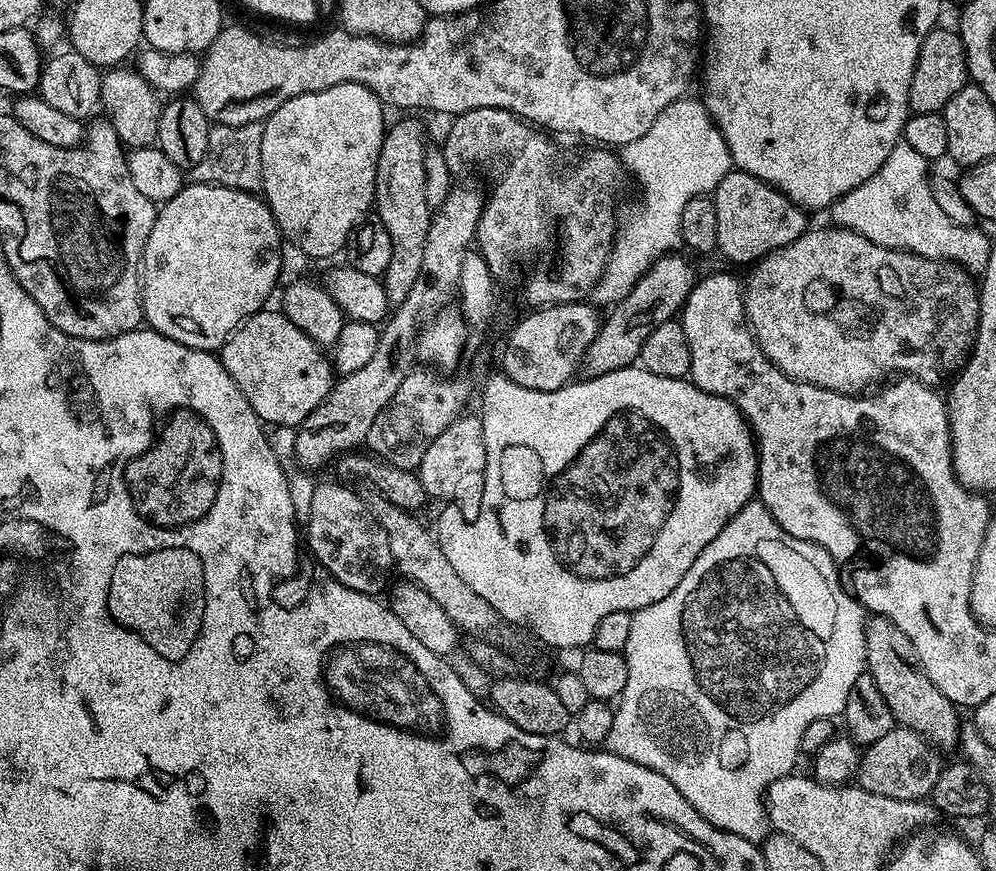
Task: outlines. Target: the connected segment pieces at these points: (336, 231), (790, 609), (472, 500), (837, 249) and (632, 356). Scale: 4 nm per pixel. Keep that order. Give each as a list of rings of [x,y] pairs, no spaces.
[[[339,84],[326,90],[290,98],[263,121],[263,199],[274,214],[281,237],[304,256],[324,260],[345,251],[357,224],[373,211],[376,199],[376,167],[382,150],[386,123],[385,105],[361,84]]]
[[[759,502],[747,504],[728,525],[694,558],[694,566],[686,570],[682,582],[662,598],[662,602],[654,602],[645,608],[638,608],[632,613],[630,622],[630,639],[627,640],[623,653],[626,658],[626,690],[622,690],[615,705],[614,726],[610,726],[610,734],[606,741],[607,751],[618,754],[622,758],[630,758],[630,762],[638,762],[638,766],[646,766],[650,770],[658,770],[682,793],[682,798],[706,818],[714,827],[726,830],[730,834],[738,834],[738,838],[746,838],[753,842],[763,842],[770,835],[768,811],[764,809],[764,793],[778,778],[793,775],[796,759],[802,756],[800,743],[802,730],[814,722],[814,718],[836,718],[846,706],[846,698],[850,698],[850,690],[854,682],[866,670],[866,638],[864,626],[866,609],[842,579],[841,569],[830,558],[822,546],[812,544],[809,540],[794,538],[794,534],[786,534],[778,522]]]
[[[461,415],[434,442],[430,442],[430,450],[422,458],[418,475],[425,493],[436,500],[445,500],[456,507],[455,511],[465,518],[478,514],[482,506],[482,490],[486,474],[486,442],[482,434],[482,422],[479,415]]]
[[[827,226],[828,228],[809,227],[808,231],[798,237],[790,246],[779,248],[755,261],[751,265],[748,280],[743,281],[744,286],[744,312],[748,315],[748,326],[752,329],[752,335],[760,344],[760,349],[770,358],[778,370],[782,370],[791,380],[801,380],[807,384],[813,384],[819,388],[829,388],[835,392],[847,392],[849,394],[864,394],[873,386],[879,385],[883,376],[891,377],[892,371],[896,374],[912,376],[924,384],[939,385],[943,376],[951,377],[964,367],[968,361],[973,344],[976,342],[976,331],[980,325],[980,289],[973,273],[953,264],[951,260],[931,260],[925,256],[919,256],[913,252],[901,252],[898,248],[878,246],[862,234],[851,232],[845,228]]]
[[[665,254],[648,267],[646,274],[622,299],[611,305],[609,316],[603,317],[594,342],[584,355],[582,372],[585,377],[610,374],[619,368],[635,365],[640,358],[642,342],[662,322],[673,319],[683,309],[690,290],[698,283],[696,268],[680,254]]]

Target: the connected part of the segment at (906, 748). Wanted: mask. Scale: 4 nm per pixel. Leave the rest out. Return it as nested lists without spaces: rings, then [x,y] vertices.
[[[895,727],[890,734],[878,738],[878,742],[867,745],[863,749],[858,765],[859,787],[870,790],[870,794],[882,794],[886,798],[895,800],[922,800],[931,797],[934,782],[938,782],[938,774],[942,767],[941,753],[933,748],[920,733],[909,728]]]

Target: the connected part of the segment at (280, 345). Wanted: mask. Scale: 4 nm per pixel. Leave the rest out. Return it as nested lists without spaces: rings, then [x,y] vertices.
[[[261,310],[242,321],[226,338],[218,355],[226,374],[246,394],[246,402],[250,402],[261,422],[268,426],[298,426],[328,399],[334,383],[334,365],[320,345],[302,334],[283,312],[268,311]]]

